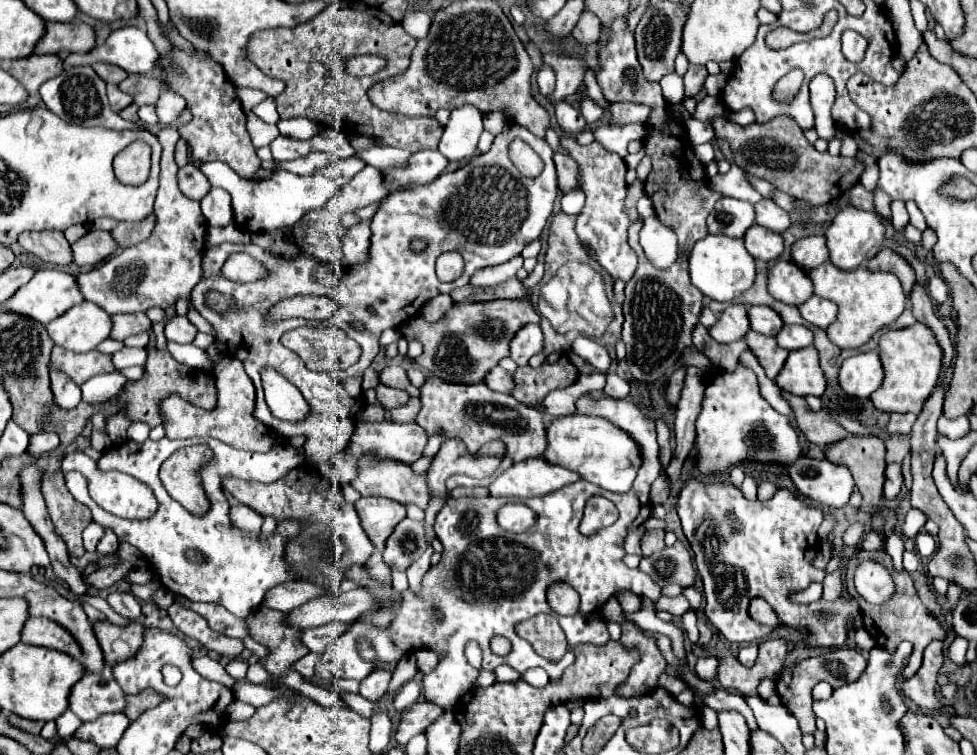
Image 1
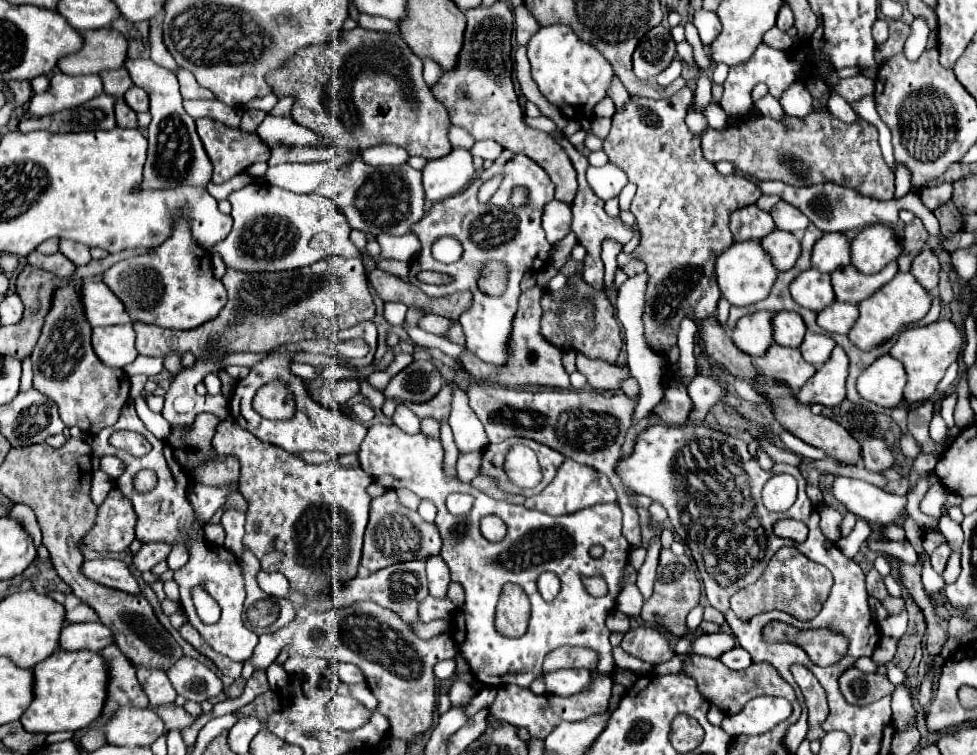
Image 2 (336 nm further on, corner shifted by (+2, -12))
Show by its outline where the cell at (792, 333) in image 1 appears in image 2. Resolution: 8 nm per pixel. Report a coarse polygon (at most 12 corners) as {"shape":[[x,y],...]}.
{"shape":[[807,332],[799,346],[813,366],[829,358],[835,342],[829,336]]}

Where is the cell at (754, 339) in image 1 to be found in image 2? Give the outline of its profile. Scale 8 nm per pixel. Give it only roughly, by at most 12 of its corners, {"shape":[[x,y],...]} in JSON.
{"shape":[[771,344],[753,364],[797,392],[815,374],[797,348]]}

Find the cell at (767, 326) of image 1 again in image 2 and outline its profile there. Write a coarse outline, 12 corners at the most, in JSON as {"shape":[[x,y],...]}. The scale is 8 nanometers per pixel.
{"shape":[[797,312],[773,316],[773,340],[797,348],[805,324]]}

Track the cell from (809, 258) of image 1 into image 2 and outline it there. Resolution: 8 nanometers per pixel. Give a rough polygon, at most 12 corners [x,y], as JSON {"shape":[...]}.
{"shape":[[823,234],[811,254],[813,268],[831,274],[849,264],[845,234]]}

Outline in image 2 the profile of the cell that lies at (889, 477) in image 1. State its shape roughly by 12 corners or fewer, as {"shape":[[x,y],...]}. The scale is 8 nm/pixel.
{"shape":[[879,438],[865,440],[863,466],[883,474],[895,458]]}

